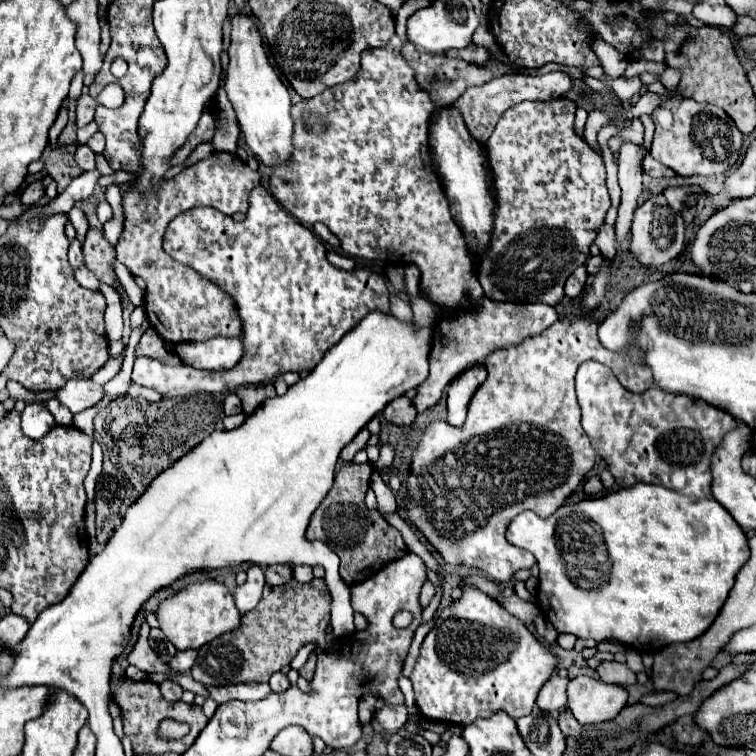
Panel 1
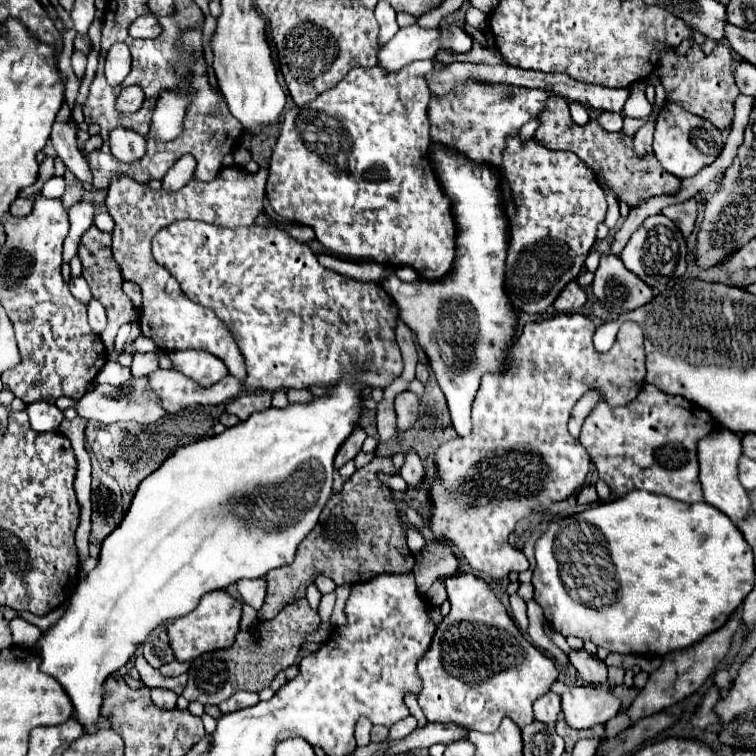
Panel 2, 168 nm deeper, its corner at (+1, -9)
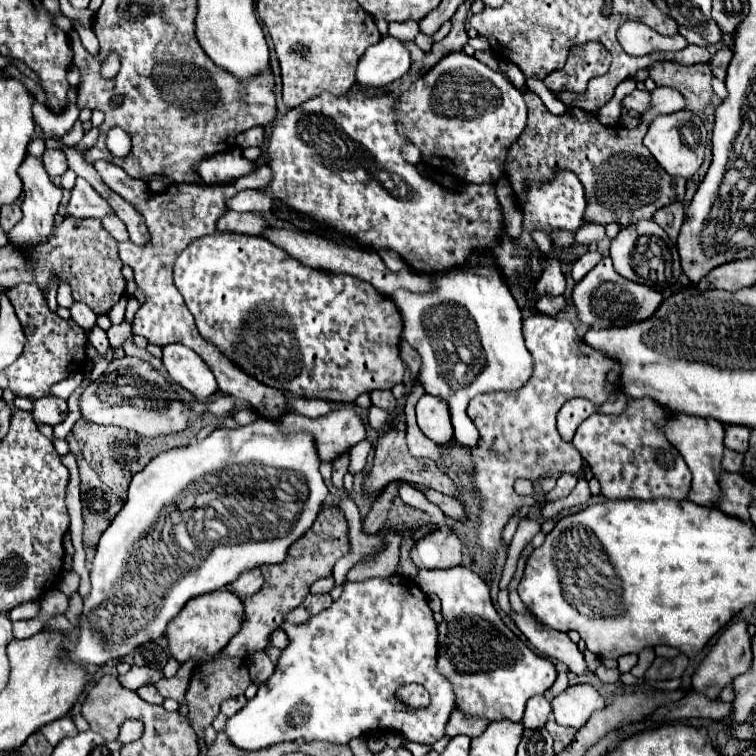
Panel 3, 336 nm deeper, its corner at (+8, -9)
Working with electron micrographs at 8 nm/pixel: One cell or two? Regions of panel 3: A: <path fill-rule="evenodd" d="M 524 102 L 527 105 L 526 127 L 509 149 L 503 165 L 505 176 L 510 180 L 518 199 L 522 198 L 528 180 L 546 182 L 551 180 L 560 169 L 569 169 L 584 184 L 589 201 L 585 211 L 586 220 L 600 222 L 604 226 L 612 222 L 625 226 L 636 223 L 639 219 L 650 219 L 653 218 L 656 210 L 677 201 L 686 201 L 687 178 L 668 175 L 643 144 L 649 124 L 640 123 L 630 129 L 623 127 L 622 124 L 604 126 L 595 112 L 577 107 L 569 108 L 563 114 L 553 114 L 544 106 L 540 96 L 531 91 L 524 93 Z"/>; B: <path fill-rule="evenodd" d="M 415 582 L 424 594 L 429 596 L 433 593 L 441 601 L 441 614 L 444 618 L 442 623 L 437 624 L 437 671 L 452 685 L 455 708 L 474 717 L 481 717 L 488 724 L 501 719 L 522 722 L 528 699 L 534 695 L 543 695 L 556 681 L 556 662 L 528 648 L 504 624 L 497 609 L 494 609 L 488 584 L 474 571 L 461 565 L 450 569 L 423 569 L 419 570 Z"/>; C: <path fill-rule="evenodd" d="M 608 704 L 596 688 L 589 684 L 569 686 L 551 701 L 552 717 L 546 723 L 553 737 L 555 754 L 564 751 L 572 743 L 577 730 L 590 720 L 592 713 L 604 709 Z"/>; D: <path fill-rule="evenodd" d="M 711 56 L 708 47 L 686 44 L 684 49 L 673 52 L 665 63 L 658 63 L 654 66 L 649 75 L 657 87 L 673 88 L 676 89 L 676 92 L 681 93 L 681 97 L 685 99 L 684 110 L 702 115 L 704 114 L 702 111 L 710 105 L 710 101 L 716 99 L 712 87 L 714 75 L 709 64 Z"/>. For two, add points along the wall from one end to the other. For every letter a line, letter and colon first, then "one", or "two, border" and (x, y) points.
A: one
B: one
C: two, border (552, 716), (559, 724), (572, 726), (577, 729)
D: two, border (668, 60), (675, 61), (681, 65), (691, 65), (700, 61), (708, 62)

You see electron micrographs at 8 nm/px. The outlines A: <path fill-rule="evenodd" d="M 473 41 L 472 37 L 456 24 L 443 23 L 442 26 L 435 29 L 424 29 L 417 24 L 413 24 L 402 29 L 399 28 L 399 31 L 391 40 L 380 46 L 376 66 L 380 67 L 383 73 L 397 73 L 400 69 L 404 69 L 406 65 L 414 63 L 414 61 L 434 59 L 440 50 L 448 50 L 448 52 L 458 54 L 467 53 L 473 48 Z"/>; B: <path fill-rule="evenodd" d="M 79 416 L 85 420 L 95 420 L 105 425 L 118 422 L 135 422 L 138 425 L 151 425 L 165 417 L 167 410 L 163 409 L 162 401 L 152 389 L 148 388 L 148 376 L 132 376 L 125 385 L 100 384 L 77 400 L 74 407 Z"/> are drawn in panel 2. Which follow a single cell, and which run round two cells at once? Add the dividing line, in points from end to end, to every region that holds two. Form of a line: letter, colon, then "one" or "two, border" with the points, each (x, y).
A: one
B: one

